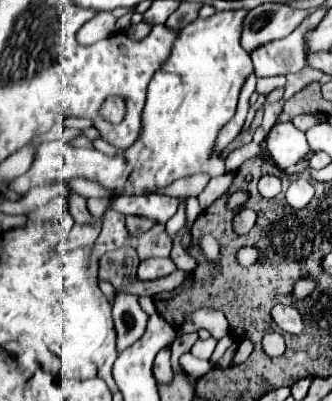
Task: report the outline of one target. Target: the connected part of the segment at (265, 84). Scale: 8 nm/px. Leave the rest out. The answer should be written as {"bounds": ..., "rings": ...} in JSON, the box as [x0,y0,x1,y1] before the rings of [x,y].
{"bounds":[256,76,286,94],"rings":[[[276,76],[276,78],[260,78],[258,80],[258,88],[256,92],[258,94],[270,94],[274,88],[280,88],[286,84],[286,78],[284,76]]]}

